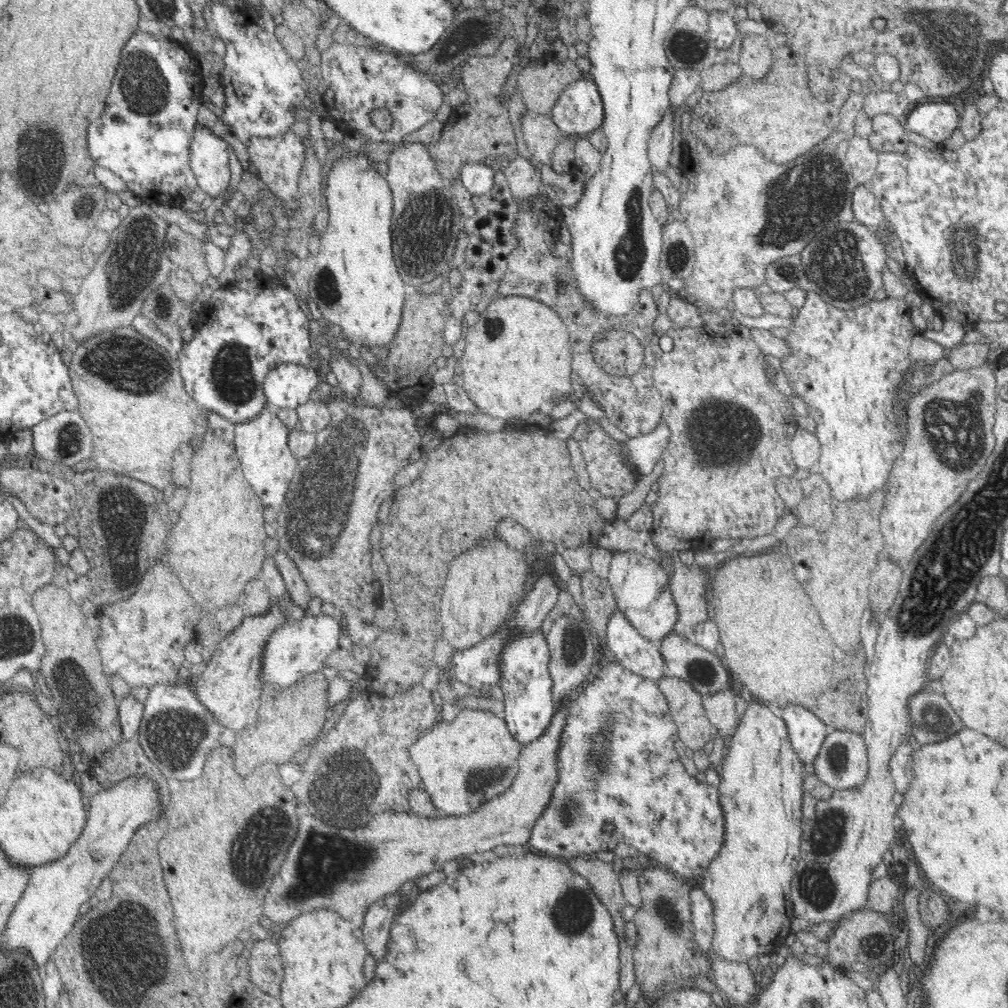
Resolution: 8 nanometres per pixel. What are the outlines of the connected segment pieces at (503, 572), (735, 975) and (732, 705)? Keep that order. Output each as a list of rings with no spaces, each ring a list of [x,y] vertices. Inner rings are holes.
[[[495,535],[494,539],[485,539],[473,545],[470,551],[457,554],[457,558],[450,563],[450,568],[448,568],[440,600],[441,634],[446,634],[446,640],[450,640],[450,644],[456,650],[464,650],[477,645],[503,629],[504,624],[513,616],[515,607],[525,599],[527,559],[528,555],[510,547],[500,535]],[[452,630],[456,634],[460,632],[460,638],[456,636],[456,640],[454,640],[454,636],[450,636]]]
[[[715,956],[712,957],[710,978],[717,990],[732,1003],[736,1000],[738,1004],[744,1004],[752,998],[752,994],[757,994],[757,979],[754,979],[754,972],[750,970],[746,963],[730,963]]]
[[[729,687],[703,698],[703,707],[708,718],[725,742],[734,734],[738,726],[735,692],[735,688]]]

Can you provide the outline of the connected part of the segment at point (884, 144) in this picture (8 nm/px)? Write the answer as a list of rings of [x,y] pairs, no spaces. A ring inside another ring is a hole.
[[[877,114],[872,118],[872,134],[868,141],[878,151],[878,164],[882,152],[906,152],[910,142],[905,130],[903,120],[891,114]]]

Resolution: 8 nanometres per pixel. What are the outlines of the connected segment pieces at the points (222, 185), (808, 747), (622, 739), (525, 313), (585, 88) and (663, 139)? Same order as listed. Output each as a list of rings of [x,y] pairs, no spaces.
[[[199,123],[194,128],[193,142],[190,146],[190,168],[195,174],[197,184],[212,198],[218,198],[218,195],[228,189],[230,183],[233,182],[235,167],[233,167],[231,159],[232,157],[227,143],[216,136],[209,127]]]
[[[800,704],[783,706],[778,713],[787,726],[792,746],[801,763],[814,763],[829,734],[826,725]]]
[[[606,663],[603,667],[596,669],[592,679],[579,690],[578,695],[569,704],[560,746],[557,750],[557,781],[553,786],[548,804],[532,829],[527,847],[537,854],[568,861],[570,858],[578,858],[578,856],[596,856],[598,852],[614,852],[614,848],[618,844],[628,844],[652,858],[654,865],[660,865],[666,870],[673,871],[688,881],[696,883],[702,878],[709,862],[718,854],[724,842],[725,822],[720,806],[719,791],[711,785],[703,784],[691,777],[684,769],[680,757],[676,753],[676,739],[679,738],[677,726],[670,715],[666,697],[655,681],[634,674],[620,663]]]
[[[497,295],[493,298],[492,303],[486,307],[486,309],[479,315],[476,315],[476,320],[474,326],[466,332],[463,336],[463,347],[460,351],[460,362],[459,366],[462,371],[460,377],[463,380],[463,387],[466,390],[468,398],[474,402],[474,404],[479,408],[479,412],[482,414],[488,414],[488,416],[493,416],[494,418],[503,418],[505,421],[515,421],[521,419],[534,419],[538,417],[542,411],[545,410],[545,406],[551,406],[554,398],[560,398],[564,394],[571,392],[576,395],[576,392],[570,384],[570,374],[573,370],[570,367],[572,364],[572,353],[570,340],[568,340],[568,330],[566,330],[566,325],[562,324],[562,320],[558,318],[558,315],[549,306],[546,306],[540,301],[534,299],[530,300],[528,298],[514,297],[514,296],[500,296]]]
[[[591,78],[572,82],[561,91],[550,115],[564,135],[587,134],[598,130],[604,120],[604,105],[596,84]]]
[[[668,106],[662,120],[651,129],[650,139],[648,142],[648,157],[655,171],[664,173],[668,167],[670,154],[673,150],[672,142],[674,134],[672,133],[673,108]]]

